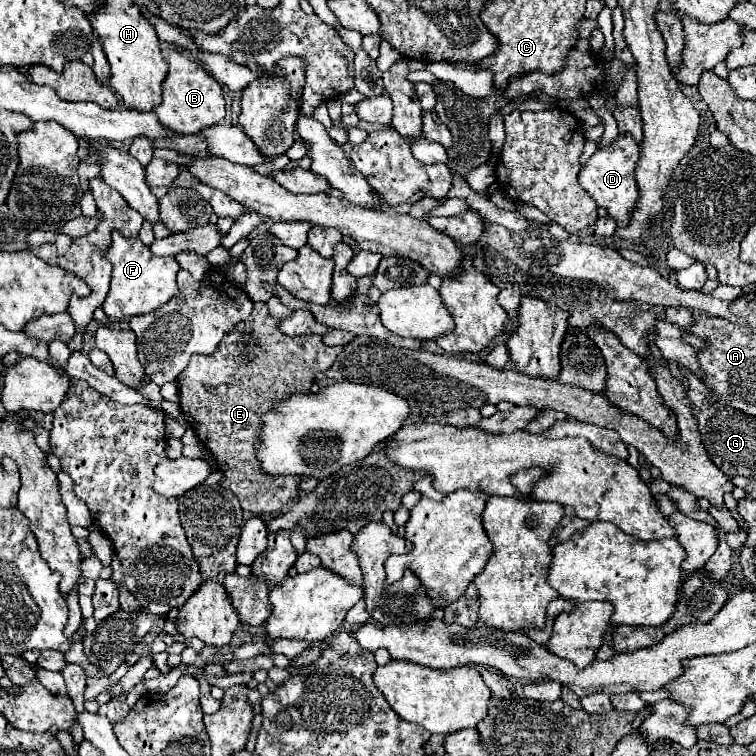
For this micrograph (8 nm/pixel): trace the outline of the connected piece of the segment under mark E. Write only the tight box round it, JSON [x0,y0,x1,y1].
[178,302,342,516]

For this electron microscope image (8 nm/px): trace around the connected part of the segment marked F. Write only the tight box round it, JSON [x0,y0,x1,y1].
[102,232,180,320]

